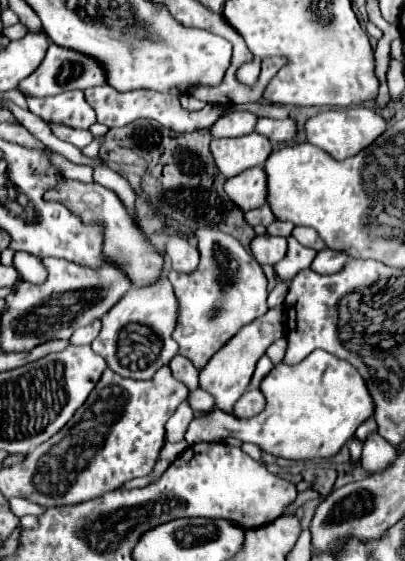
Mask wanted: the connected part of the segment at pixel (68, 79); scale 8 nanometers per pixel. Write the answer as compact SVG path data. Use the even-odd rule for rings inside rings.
M49 44L49 50L47 50L43 62L29 78L25 78L19 84L19 90L23 94L31 94L31 96L53 96L53 94L61 94L67 90L85 90L91 86L101 86L105 82L107 82L107 74L97 60L93 60L91 56L85 56L77 50Z

